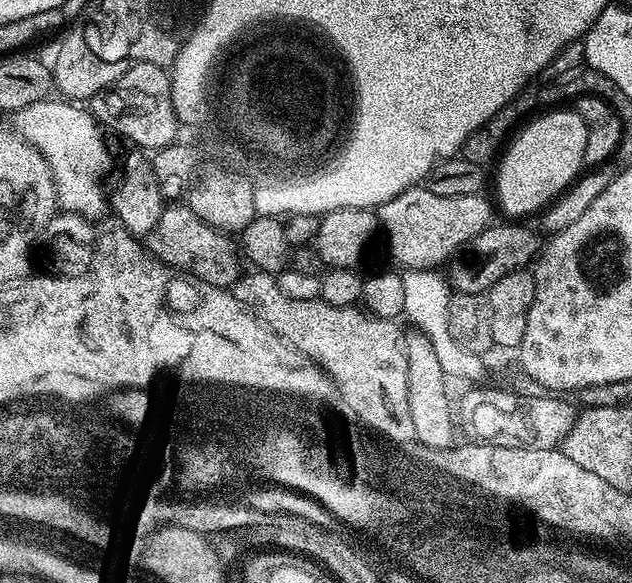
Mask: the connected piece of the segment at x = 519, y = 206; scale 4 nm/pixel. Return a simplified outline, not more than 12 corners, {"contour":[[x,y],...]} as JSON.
{"contour":[[539,116],[498,161],[500,206],[546,209],[584,171],[585,122]]}

